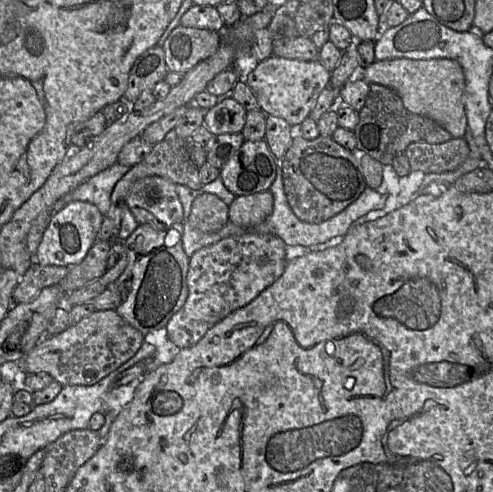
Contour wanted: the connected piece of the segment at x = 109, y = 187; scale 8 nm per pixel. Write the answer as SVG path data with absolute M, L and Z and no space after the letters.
M116 162L78 185L74 190L64 195L62 199L67 204L72 201L92 203L106 216L110 207L113 189L129 169L130 166Z

